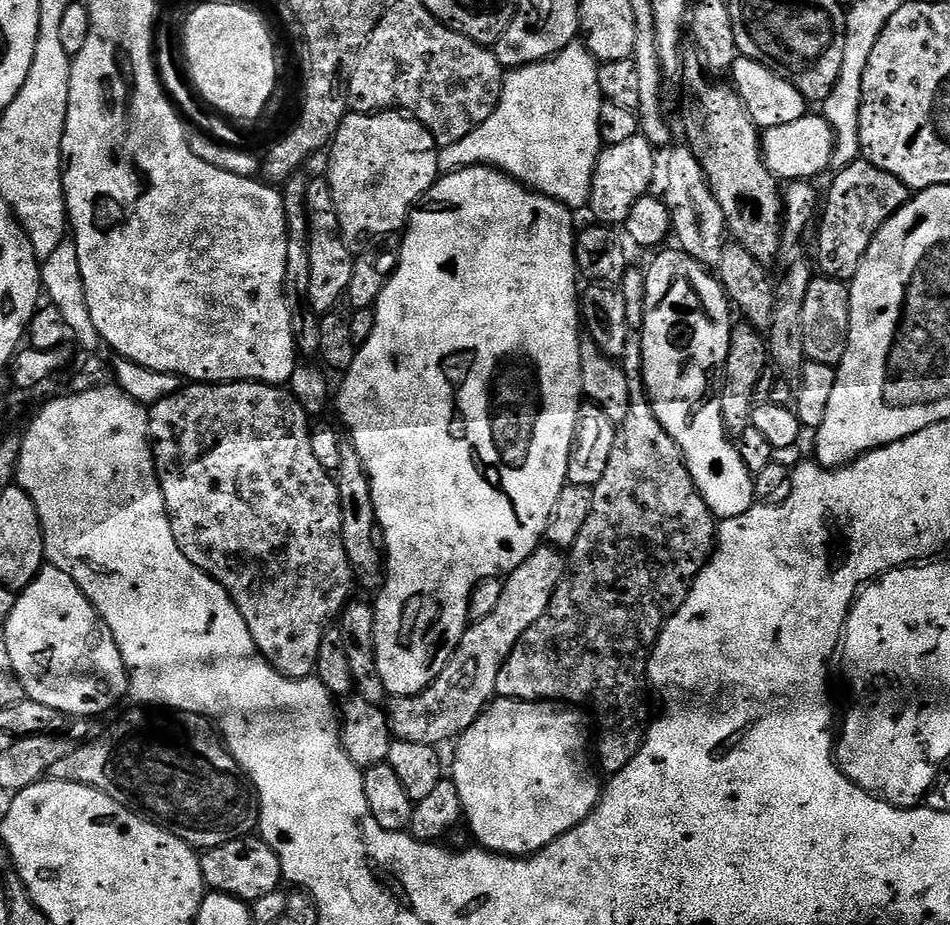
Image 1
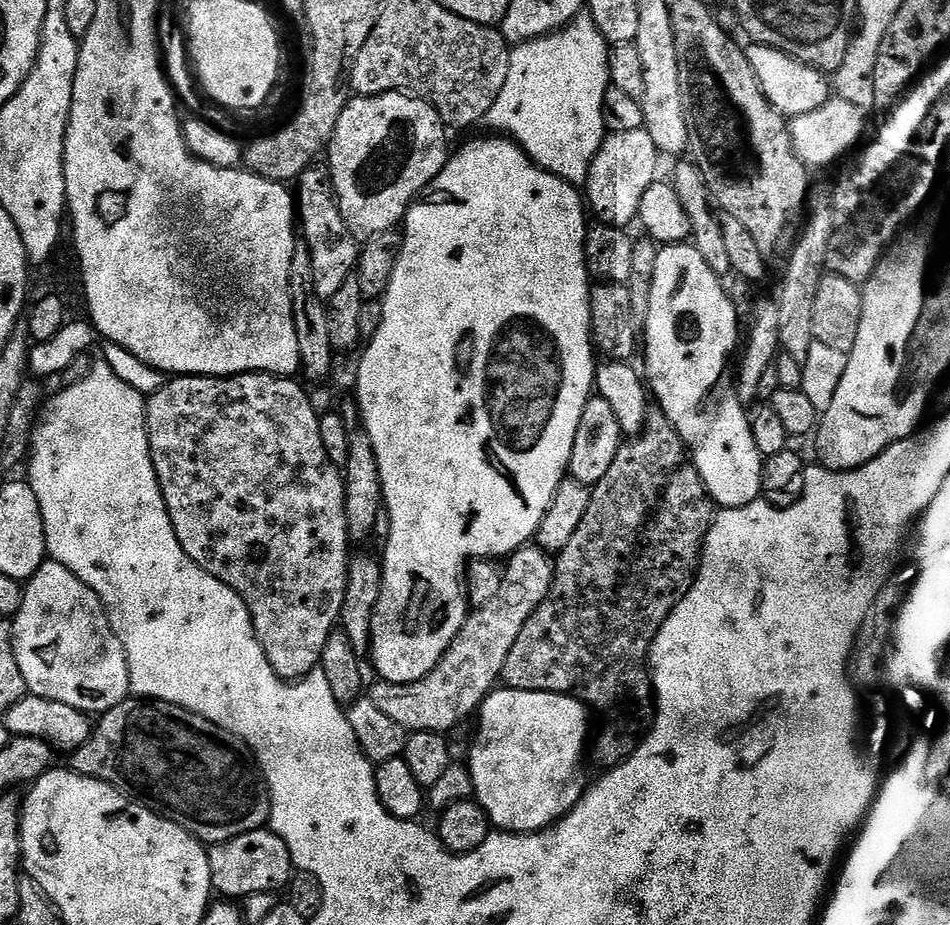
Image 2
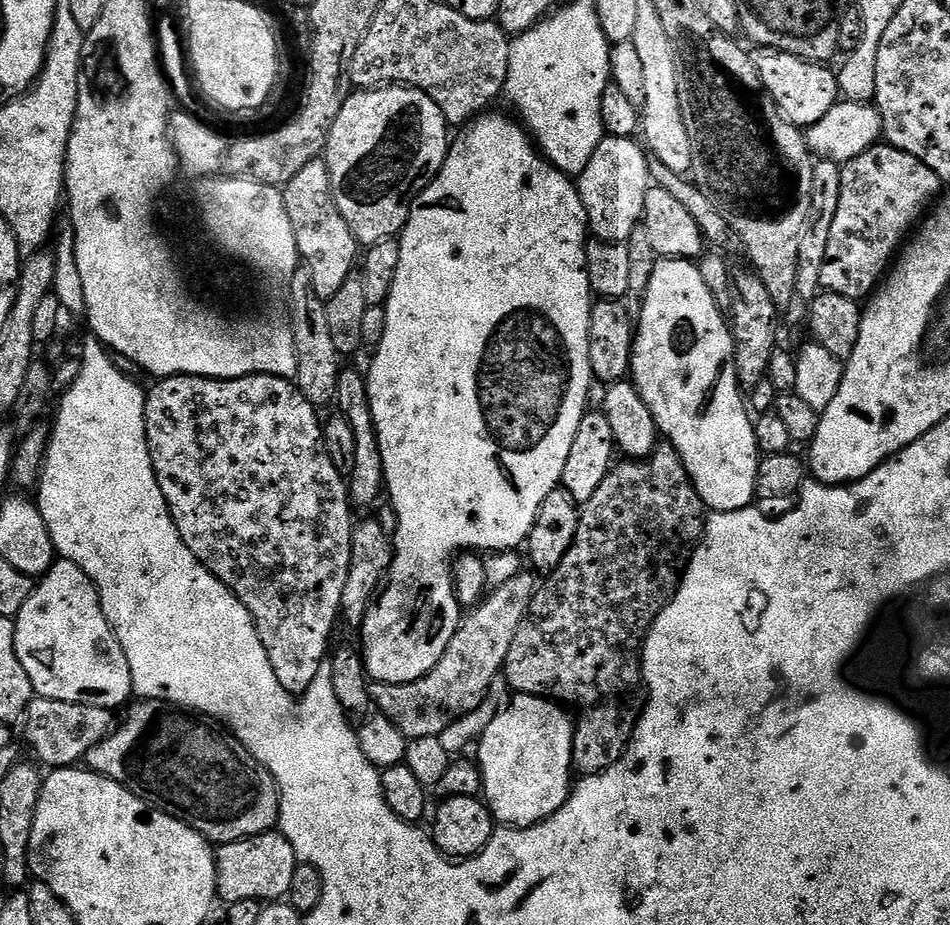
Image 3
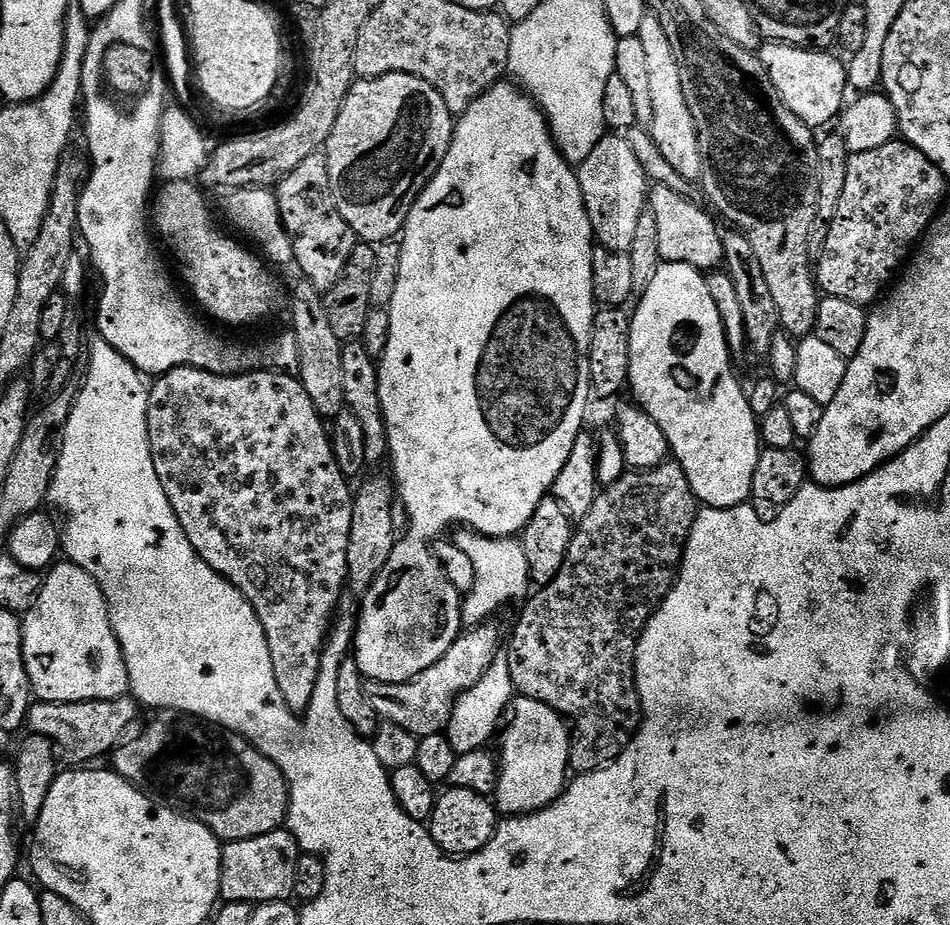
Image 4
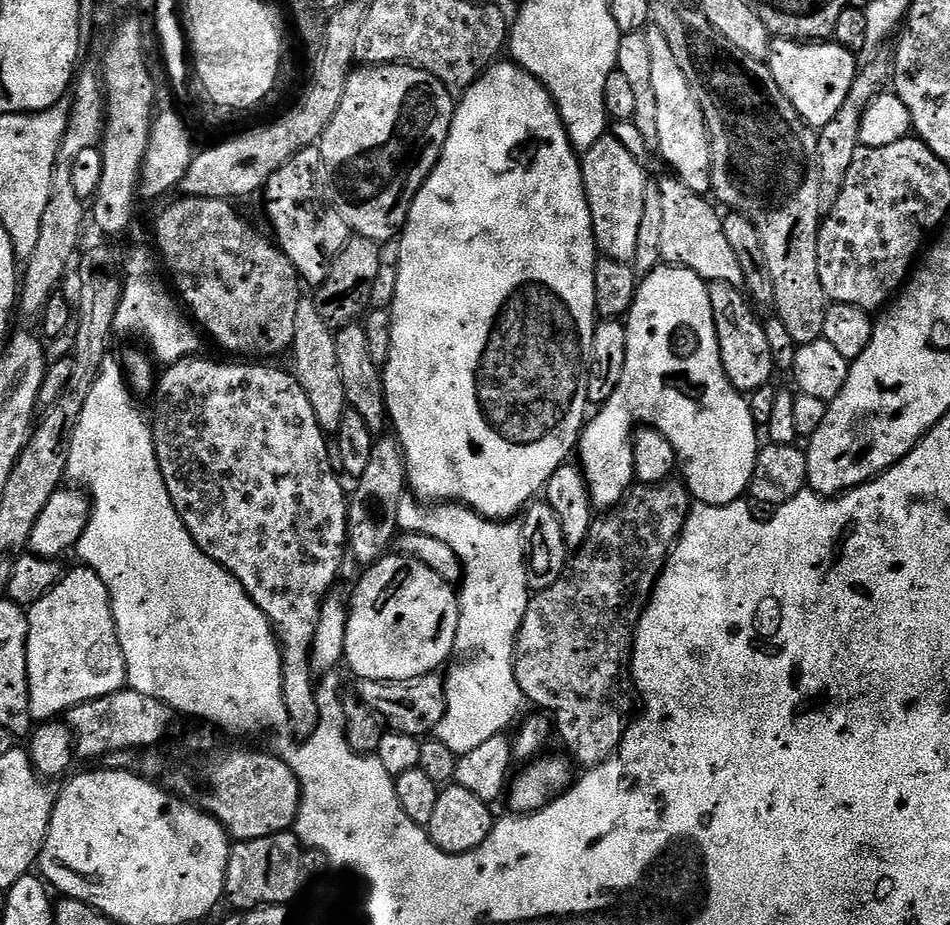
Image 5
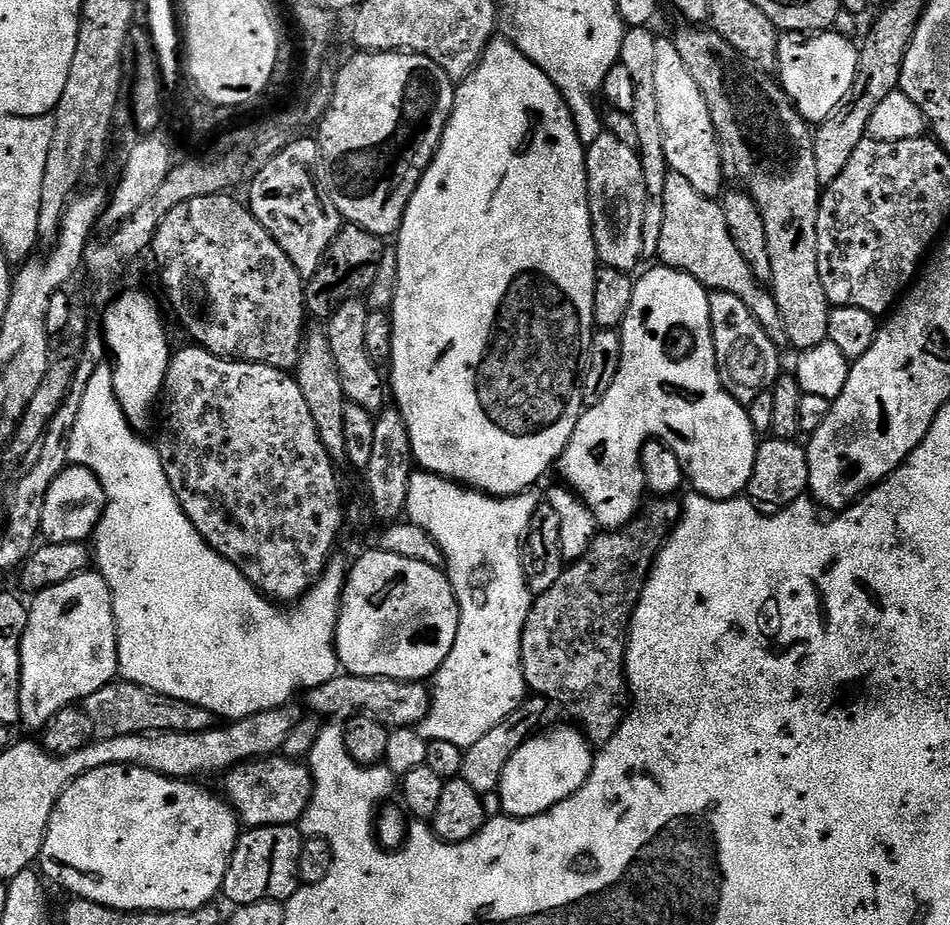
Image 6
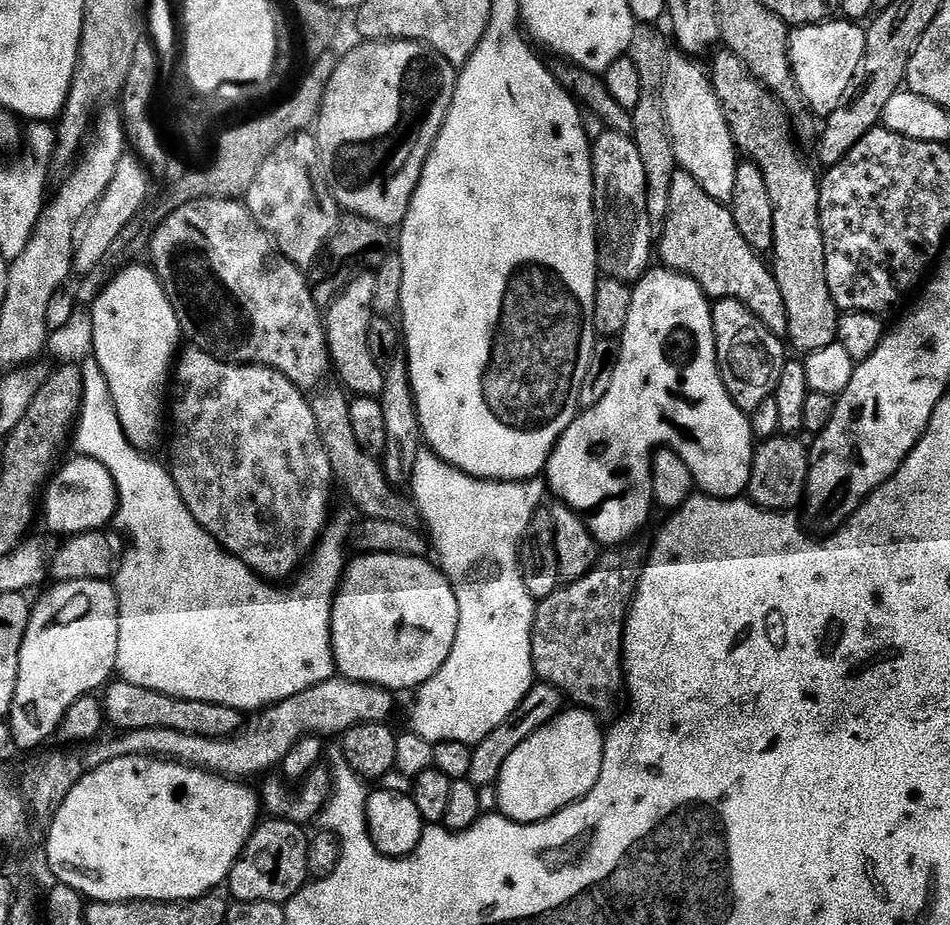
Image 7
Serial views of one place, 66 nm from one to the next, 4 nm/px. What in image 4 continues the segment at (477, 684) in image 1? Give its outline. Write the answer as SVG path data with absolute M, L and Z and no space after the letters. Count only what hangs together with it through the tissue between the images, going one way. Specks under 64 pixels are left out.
M485 622L461 631L460 636L450 646L450 650L446 650L446 654L442 658L438 658L438 662L434 662L434 666L430 666L430 670L422 670L422 674L415 676L413 680L398 682L397 684L371 681L367 685L366 691L370 698L370 706L374 706L374 710L379 714L381 721L402 726L402 730L410 730L410 734L414 734L417 738L441 735L448 727L457 698L466 690L474 687L482 678L482 674L486 674L486 670L490 670L490 666L498 658L499 652L496 651L499 648L501 651L502 640L500 644L500 632L494 625L495 623Z

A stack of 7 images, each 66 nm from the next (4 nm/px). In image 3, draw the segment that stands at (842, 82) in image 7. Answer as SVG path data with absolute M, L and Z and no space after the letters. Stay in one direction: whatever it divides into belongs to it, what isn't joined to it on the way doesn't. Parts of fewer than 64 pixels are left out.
M774 48L757 51L754 59L756 69L764 83L764 89L774 98L780 107L780 113L788 121L801 130L807 130L817 124L838 102L840 82L831 67L814 64L811 60L803 60L789 52L778 52Z

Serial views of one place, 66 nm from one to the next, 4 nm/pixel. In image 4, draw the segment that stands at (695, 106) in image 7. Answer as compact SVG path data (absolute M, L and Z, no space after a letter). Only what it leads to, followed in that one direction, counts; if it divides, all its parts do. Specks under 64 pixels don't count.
M651 14L642 22L639 37L646 49L650 95L654 97L654 118L650 125L654 142L658 150L662 150L666 162L670 162L670 166L674 166L674 170L678 170L682 178L699 181L704 174L704 159L690 106L686 104L686 98L682 94L682 74L678 74L678 58L674 58L674 46L670 46L670 38L666 38L662 22L658 22L658 18Z

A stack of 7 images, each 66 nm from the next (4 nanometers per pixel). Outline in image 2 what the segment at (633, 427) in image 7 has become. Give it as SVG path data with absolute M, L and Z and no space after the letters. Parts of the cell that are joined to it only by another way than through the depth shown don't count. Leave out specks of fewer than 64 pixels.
M691 243L670 244L660 248L658 254L658 262L654 262L654 278L652 279L652 289L650 290L650 310L646 322L642 326L642 356L644 352L644 364L648 367L648 376L646 372L646 384L650 389L651 395L654 397L655 403L664 412L664 417L676 427L676 433L683 440L685 449L690 453L691 463L694 465L695 471L700 473L700 481L704 484L713 505L725 508L744 508L747 504L757 503L762 496L762 485L764 482L764 460L760 455L758 446L752 437L752 426L750 416L745 405L739 400L730 398L730 392L724 388L716 388L720 384L720 379L724 376L724 371L729 371L730 360L728 364L728 355L735 353L738 348L738 308L734 303L728 301L728 296L724 293L721 277L716 276L710 270L710 266L706 266L706 262L702 258L702 254L698 254L698 250Z

